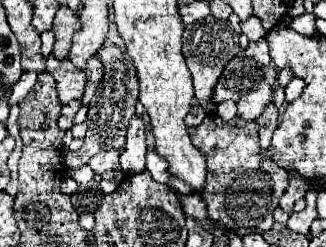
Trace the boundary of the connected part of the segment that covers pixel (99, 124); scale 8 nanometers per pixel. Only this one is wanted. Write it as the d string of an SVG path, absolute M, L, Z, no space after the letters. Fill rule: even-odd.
M103 46L97 54L103 58L105 74L103 74L101 84L95 90L95 96L89 102L89 114L87 114L89 130L85 136L85 144L77 152L69 152L65 156L67 166L83 166L89 162L91 156L95 156L103 150L121 148L125 144L127 124L131 122L131 118L135 114L139 82L137 82L137 74L131 64L131 58L123 50L119 50L119 46Z

